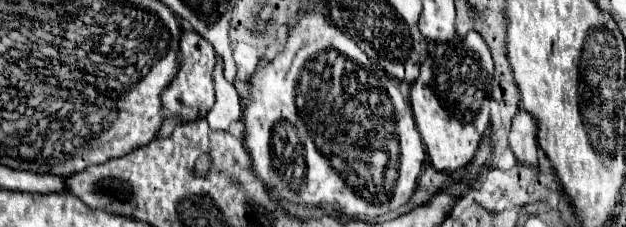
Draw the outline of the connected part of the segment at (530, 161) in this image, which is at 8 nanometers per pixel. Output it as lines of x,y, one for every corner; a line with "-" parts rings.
520,108
512,120
510,148
514,150
518,162
526,166
536,166
538,162
538,120

